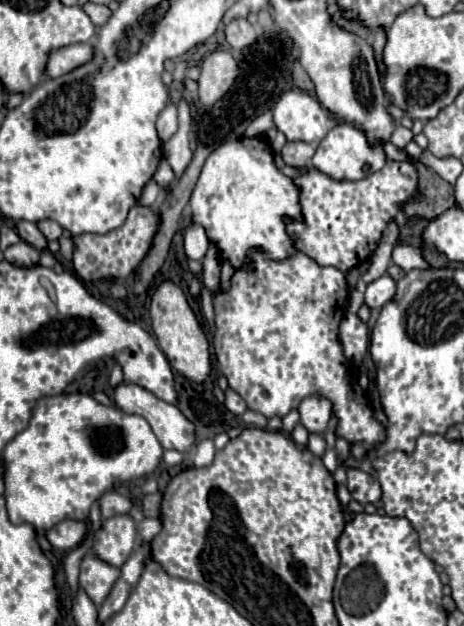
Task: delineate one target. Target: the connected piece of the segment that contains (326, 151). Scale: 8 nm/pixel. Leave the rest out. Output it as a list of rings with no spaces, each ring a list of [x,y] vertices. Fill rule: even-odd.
[[[335,124],[333,130],[323,138],[319,144],[315,156],[313,156],[313,166],[325,174],[329,174],[335,180],[361,180],[377,170],[383,168],[387,162],[385,150],[379,144],[369,144],[367,136],[363,130],[351,126],[351,124]]]

